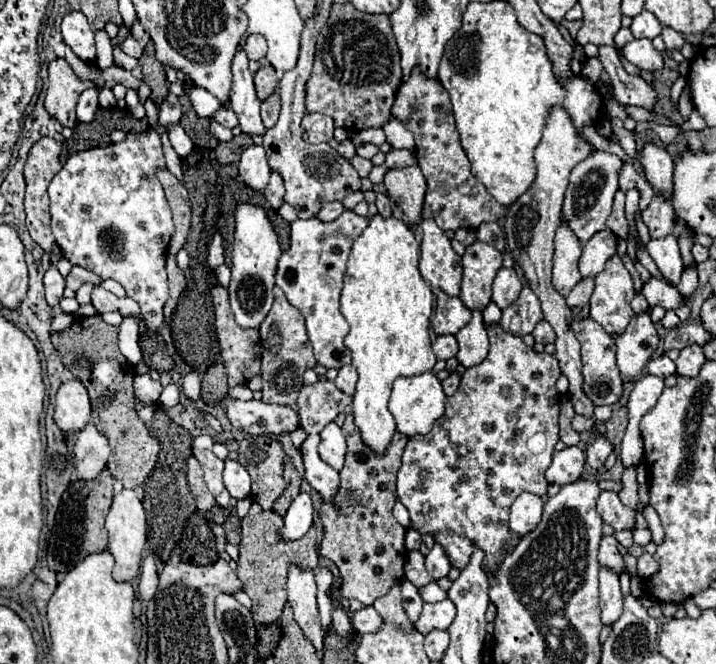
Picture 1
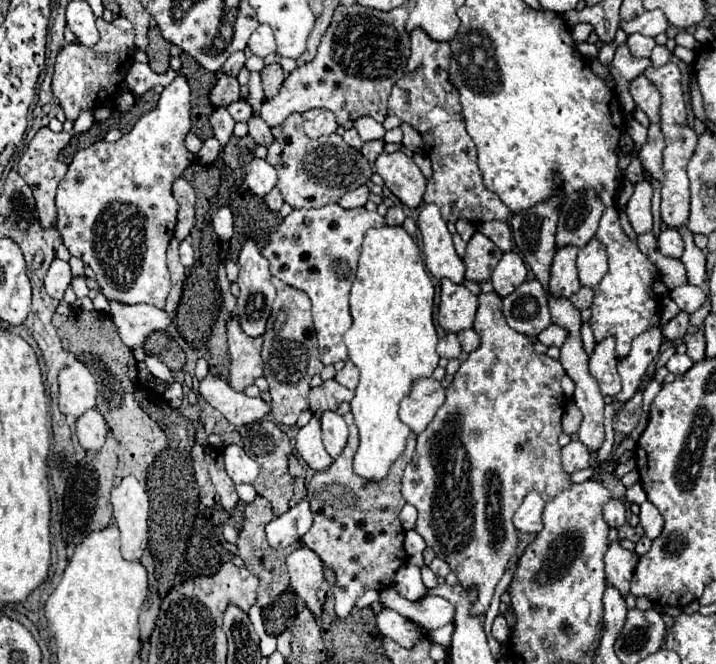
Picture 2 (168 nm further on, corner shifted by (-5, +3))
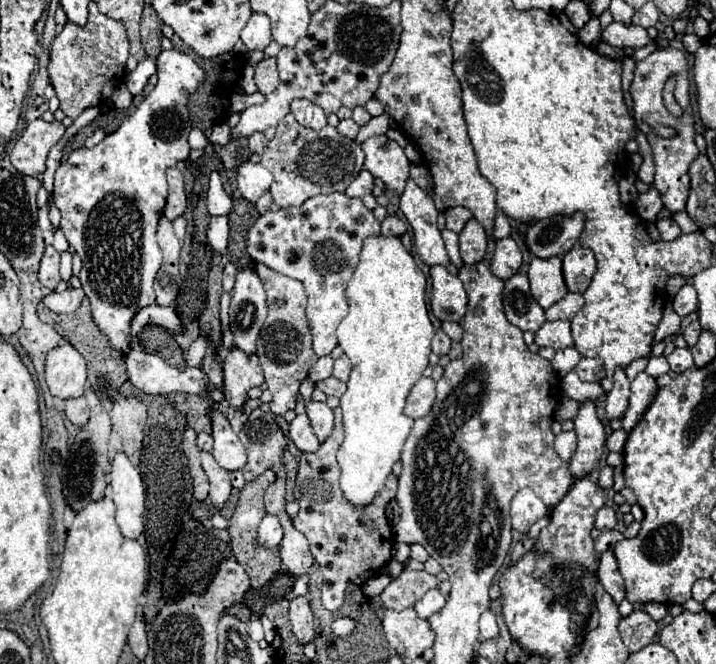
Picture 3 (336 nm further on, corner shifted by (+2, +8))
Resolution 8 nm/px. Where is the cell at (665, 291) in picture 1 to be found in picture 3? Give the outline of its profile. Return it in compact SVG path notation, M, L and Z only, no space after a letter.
M685 284L677 296L673 298L673 310L679 314L679 316L687 316L691 312L697 310L697 292L691 284Z

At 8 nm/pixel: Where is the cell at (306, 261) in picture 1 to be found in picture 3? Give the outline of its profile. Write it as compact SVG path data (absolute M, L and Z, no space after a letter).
M319 194L301 206L265 212L247 234L247 252L255 262L289 278L301 280L309 302L307 318L313 334L315 354L327 356L337 346L335 330L347 316L345 288L359 262L363 238L379 234L379 222L373 212L365 208L361 198L347 198L345 194Z

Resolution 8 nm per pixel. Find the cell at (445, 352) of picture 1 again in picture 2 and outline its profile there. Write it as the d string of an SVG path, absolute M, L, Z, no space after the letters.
M446 333L438 343L438 355L446 359L456 359L460 355L460 341L454 333Z

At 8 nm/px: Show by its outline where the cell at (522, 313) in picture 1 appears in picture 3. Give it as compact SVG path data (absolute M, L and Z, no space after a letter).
M515 274L505 282L503 312L507 320L519 330L537 332L537 328L541 328L541 324L545 322L545 310L533 298L529 278L525 274Z

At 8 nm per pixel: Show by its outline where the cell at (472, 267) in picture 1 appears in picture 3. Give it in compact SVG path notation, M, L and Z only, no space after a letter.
M471 218L465 228L459 234L459 246L461 246L461 258L467 266L473 266L481 262L487 254L487 232L483 226Z

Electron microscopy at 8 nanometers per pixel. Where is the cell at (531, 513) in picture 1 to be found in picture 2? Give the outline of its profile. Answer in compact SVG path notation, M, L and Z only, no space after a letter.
M528 493L514 513L514 527L522 533L538 533L542 531L542 509L544 509L544 499L538 493Z

